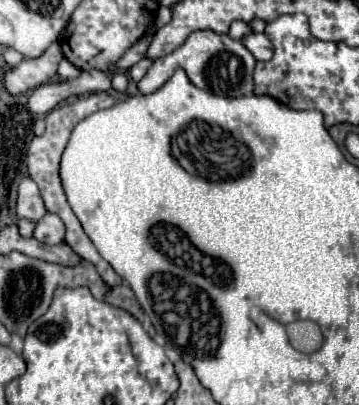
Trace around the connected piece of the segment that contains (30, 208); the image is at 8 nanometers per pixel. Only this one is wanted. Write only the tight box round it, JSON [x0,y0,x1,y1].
[18,177,46,221]

